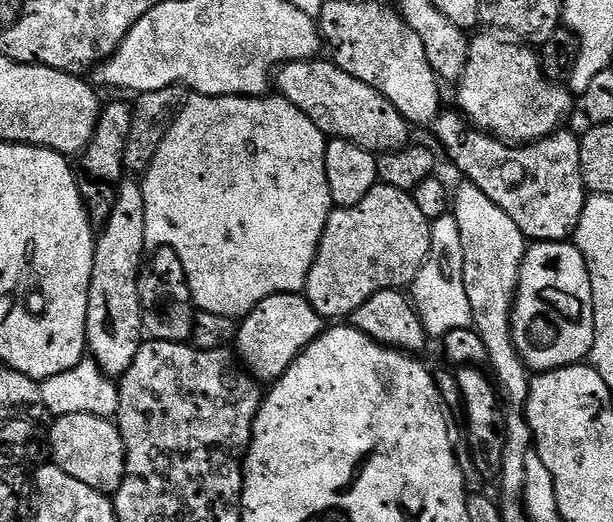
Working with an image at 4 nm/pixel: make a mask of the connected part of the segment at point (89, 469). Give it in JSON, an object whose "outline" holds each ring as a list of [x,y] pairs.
{"outline":[[[65,415],[54,418],[51,425],[50,460],[65,475],[73,475],[85,487],[99,489],[102,493],[114,495],[125,479],[127,452],[114,420],[97,415]]]}

